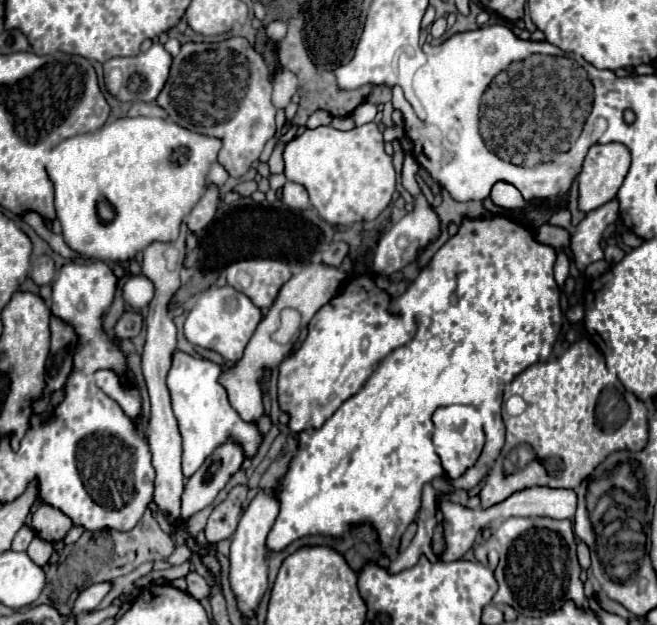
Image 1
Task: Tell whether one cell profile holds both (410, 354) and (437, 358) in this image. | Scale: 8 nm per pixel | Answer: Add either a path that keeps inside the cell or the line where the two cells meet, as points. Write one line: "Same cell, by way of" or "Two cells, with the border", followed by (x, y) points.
Same cell, by way of (423, 358)

